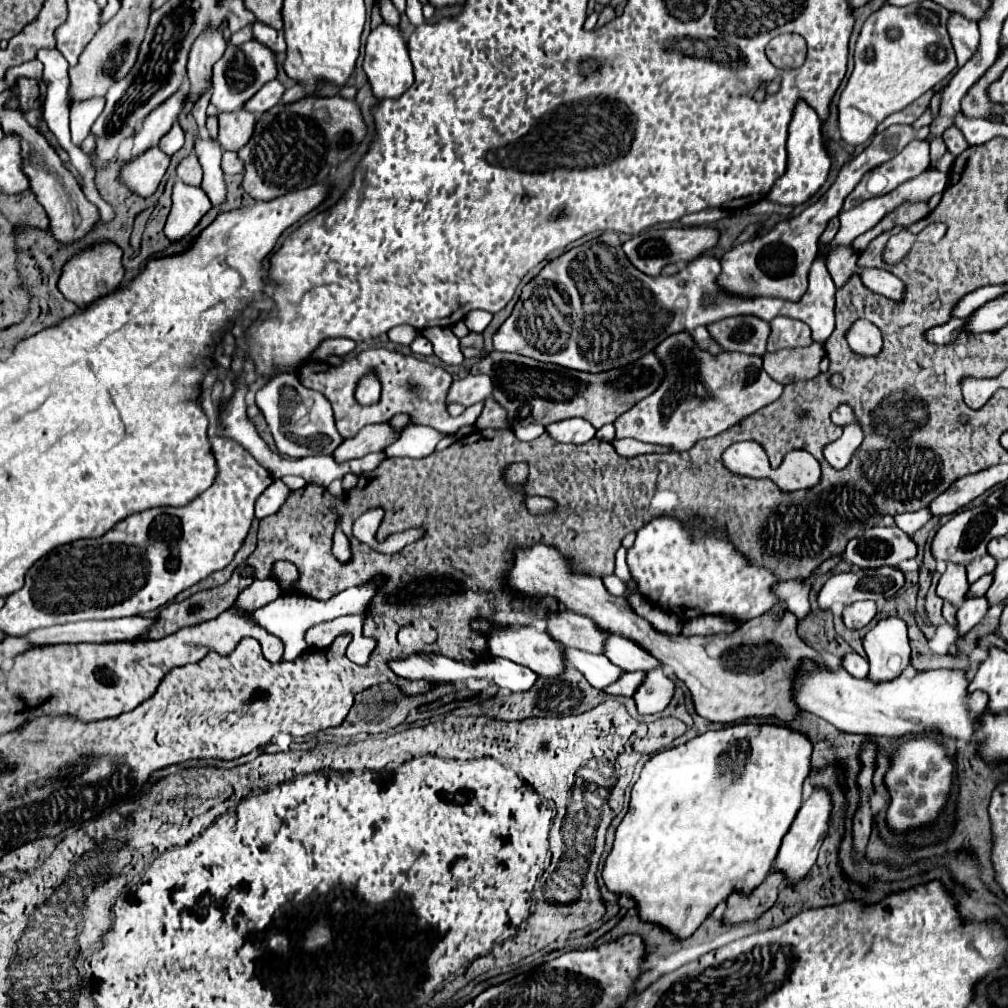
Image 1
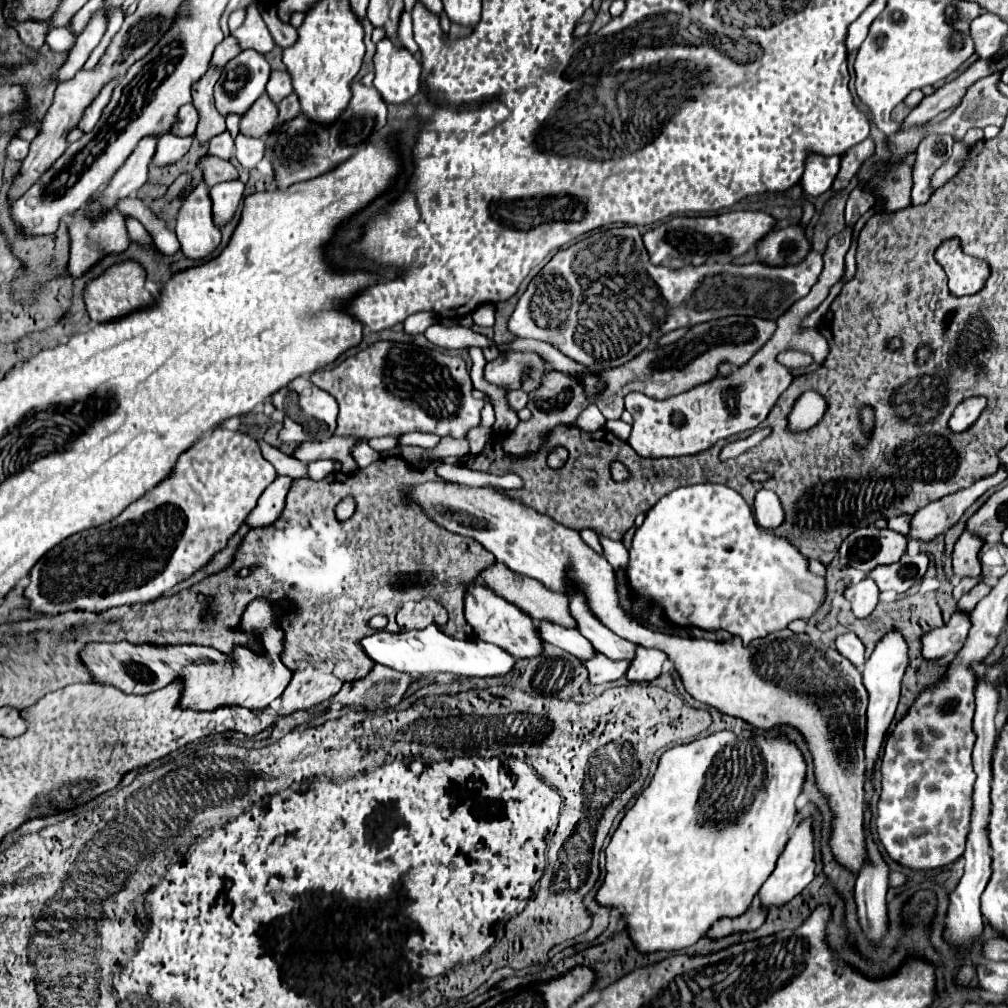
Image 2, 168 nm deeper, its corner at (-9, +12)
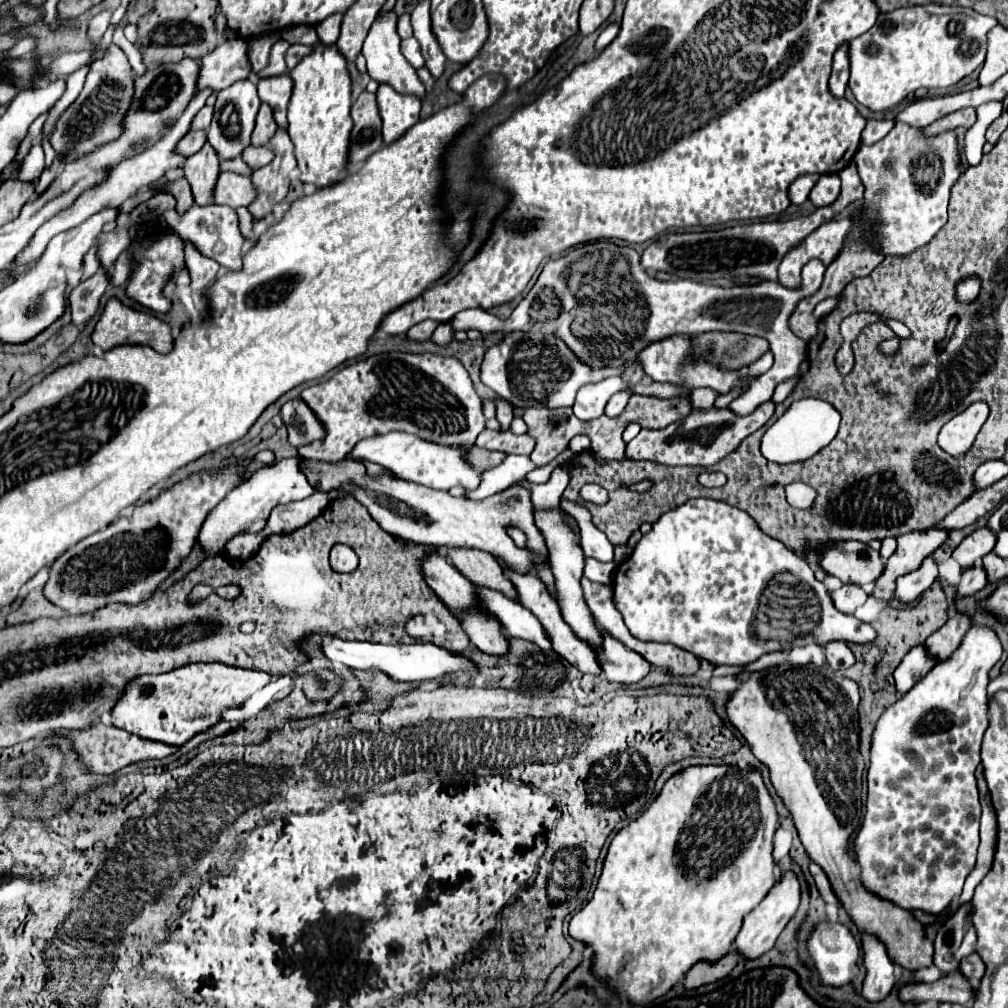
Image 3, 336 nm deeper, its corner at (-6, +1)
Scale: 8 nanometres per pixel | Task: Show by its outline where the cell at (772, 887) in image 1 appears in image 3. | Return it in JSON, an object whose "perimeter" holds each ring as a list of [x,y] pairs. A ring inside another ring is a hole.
{"perimeter":[[[729,953],[725,955],[721,961],[717,961],[715,965],[709,965],[709,963],[697,963],[683,979],[683,989],[685,991],[693,991],[693,989],[699,989],[703,985],[709,985],[709,983],[717,983],[725,977],[729,977],[729,973],[735,969],[739,961],[739,955],[737,953]]]}

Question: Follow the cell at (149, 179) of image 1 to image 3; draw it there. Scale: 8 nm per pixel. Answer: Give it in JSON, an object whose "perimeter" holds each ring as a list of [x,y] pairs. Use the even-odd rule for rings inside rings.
{"perimeter":[[[189,131],[177,145],[179,153],[183,153],[185,157],[191,157],[195,155],[207,141],[207,133],[205,131]]]}

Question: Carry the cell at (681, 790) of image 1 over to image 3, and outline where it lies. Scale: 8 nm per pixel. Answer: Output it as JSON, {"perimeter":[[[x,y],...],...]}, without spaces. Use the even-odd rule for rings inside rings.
{"perimeter":[[[705,765],[705,767],[687,767],[685,771],[673,775],[663,785],[663,791],[651,803],[651,807],[639,819],[635,819],[633,823],[629,823],[615,835],[615,839],[609,845],[609,853],[603,863],[603,873],[599,877],[597,889],[595,889],[591,901],[579,913],[575,913],[569,923],[569,935],[593,949],[591,973],[597,979],[601,979],[603,983],[607,983],[607,987],[613,993],[623,995],[629,1003],[649,1005],[657,997],[665,995],[671,987],[675,987],[685,977],[687,969],[691,969],[691,965],[695,965],[699,961],[715,963],[715,961],[719,961],[719,957],[727,955],[731,951],[731,945],[733,945],[739,929],[741,929],[743,917],[765,899],[765,895],[769,893],[769,889],[775,883],[775,879],[773,879],[775,863],[773,863],[773,855],[771,855],[771,851],[773,851],[771,841],[773,841],[775,825],[777,825],[775,803],[771,801],[771,795],[765,789],[763,779],[757,771],[739,775],[739,769],[733,765],[729,765],[729,767],[727,765]]]}

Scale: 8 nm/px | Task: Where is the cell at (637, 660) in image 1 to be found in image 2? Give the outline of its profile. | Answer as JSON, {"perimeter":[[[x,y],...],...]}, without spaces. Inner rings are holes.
{"perimeter":[[[570,592],[570,614],[578,622],[578,630],[594,644],[596,650],[606,654],[612,660],[630,660],[634,658],[634,642],[626,642],[624,638],[616,636],[610,628],[606,628],[586,606],[586,600],[580,592]]]}

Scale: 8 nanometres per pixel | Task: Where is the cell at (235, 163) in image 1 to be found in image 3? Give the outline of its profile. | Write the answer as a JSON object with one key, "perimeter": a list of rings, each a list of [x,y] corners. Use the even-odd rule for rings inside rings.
{"perimeter":[[[247,147],[245,151],[243,151],[243,161],[247,163],[247,165],[251,165],[253,169],[259,169],[259,167],[265,167],[267,163],[271,163],[273,161],[273,153],[271,153],[271,149],[269,147]]]}

